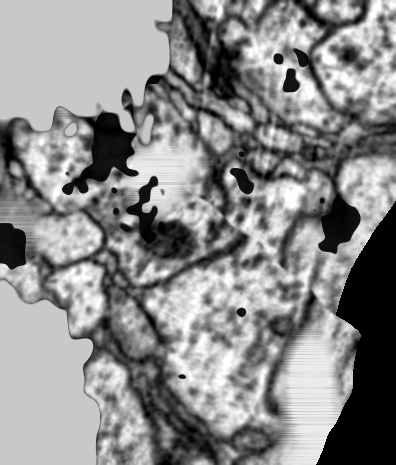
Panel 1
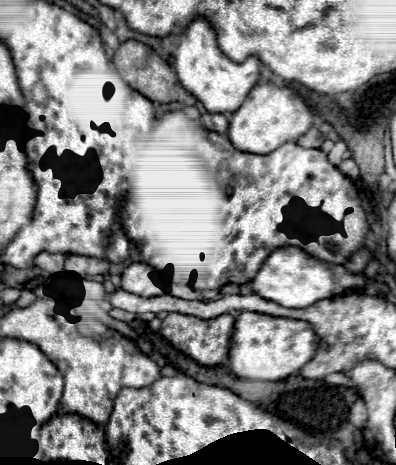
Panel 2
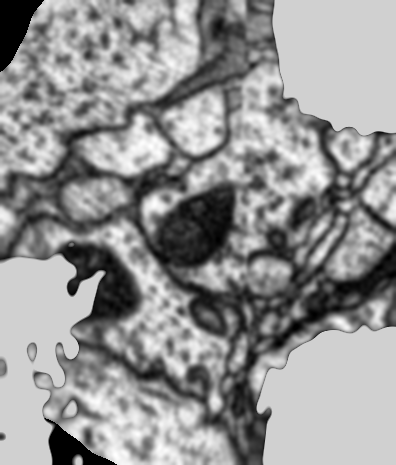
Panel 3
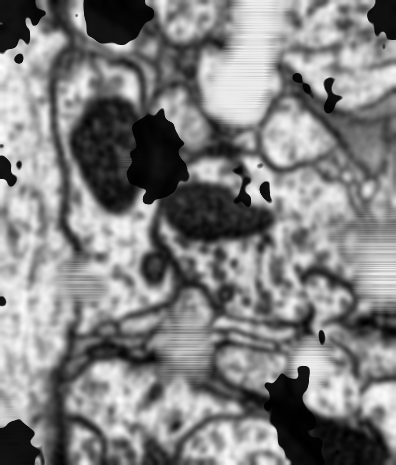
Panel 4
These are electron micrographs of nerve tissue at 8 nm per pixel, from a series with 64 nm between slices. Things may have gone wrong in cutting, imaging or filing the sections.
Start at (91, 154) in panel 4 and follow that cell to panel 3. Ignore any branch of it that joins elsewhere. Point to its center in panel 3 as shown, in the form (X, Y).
(113, 288)

